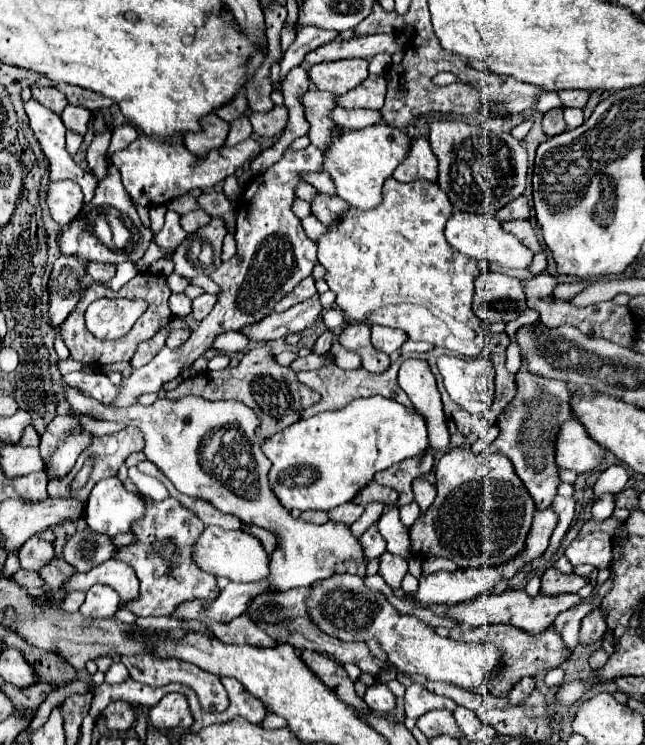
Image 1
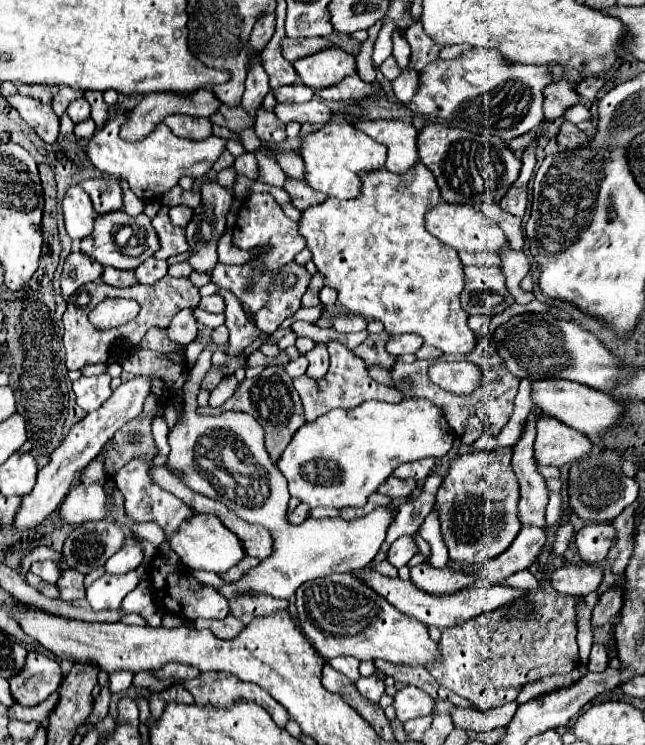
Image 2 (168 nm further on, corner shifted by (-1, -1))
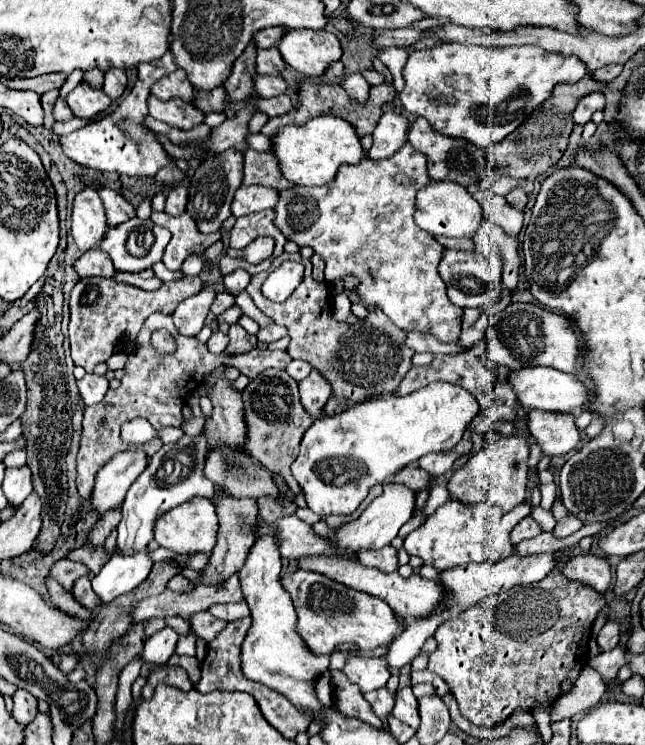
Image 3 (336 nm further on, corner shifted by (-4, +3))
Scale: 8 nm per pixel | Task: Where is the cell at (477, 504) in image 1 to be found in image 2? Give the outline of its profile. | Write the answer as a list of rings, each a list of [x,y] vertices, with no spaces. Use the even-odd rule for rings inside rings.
[[[511,447],[455,455],[437,493],[435,511],[453,563],[481,565],[509,549],[521,529],[517,517],[519,483],[511,469]]]

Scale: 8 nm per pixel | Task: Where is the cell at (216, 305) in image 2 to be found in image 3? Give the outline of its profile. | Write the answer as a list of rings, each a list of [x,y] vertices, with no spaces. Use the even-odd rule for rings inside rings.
[[[218,293],[216,299],[214,299],[214,303],[212,303],[212,307],[210,307],[210,311],[212,311],[214,315],[220,315],[220,313],[224,313],[228,307],[232,307],[232,305],[234,305],[234,297],[232,297],[230,293]]]

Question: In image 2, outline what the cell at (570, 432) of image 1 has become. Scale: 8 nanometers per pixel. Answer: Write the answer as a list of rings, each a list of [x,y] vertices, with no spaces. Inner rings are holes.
[[[549,415],[539,417],[535,439],[535,459],[539,465],[571,465],[587,455],[591,447],[593,443],[583,433]]]

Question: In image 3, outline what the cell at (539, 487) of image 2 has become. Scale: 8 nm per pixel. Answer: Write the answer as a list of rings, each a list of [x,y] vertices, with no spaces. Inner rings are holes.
[[[526,517],[526,519],[522,519],[522,521],[512,529],[510,541],[512,541],[512,545],[516,547],[520,541],[530,539],[530,537],[536,537],[538,533],[540,533],[540,525],[538,525],[532,517]]]

